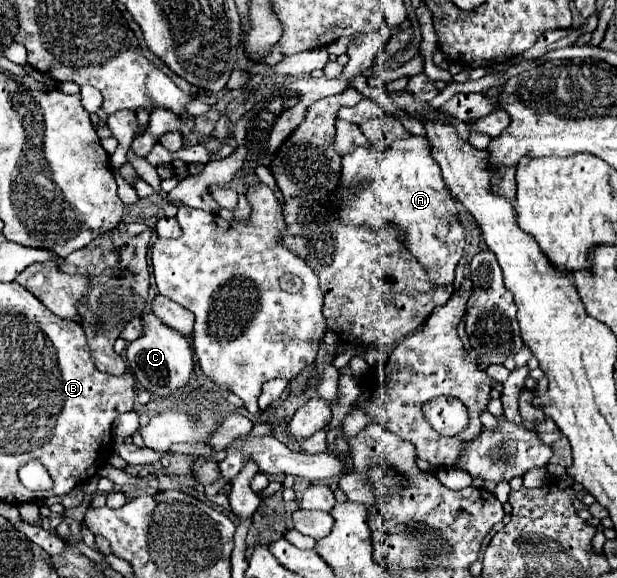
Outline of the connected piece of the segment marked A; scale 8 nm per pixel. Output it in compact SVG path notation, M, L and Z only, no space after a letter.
M414 136L392 142L384 152L376 148L358 146L354 152L342 156L342 178L338 190L334 194L334 206L338 208L338 216L352 226L370 226L370 228L386 228L388 224L396 224L408 232L406 246L416 256L420 264L428 268L428 276L436 286L452 284L456 264L464 252L464 226L458 220L456 200L450 190L444 186L440 178L440 168L430 156L430 142L426 136Z

